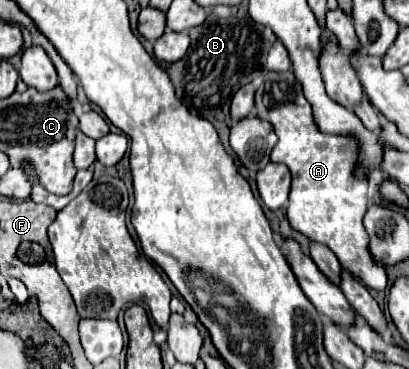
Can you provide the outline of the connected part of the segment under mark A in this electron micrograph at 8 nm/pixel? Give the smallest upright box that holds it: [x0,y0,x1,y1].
[254,71,386,291]

